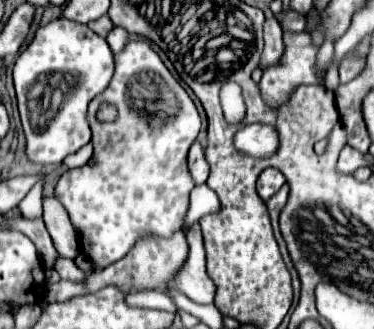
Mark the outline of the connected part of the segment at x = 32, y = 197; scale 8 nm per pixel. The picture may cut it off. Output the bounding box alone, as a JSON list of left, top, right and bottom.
[19,182,41,218]

